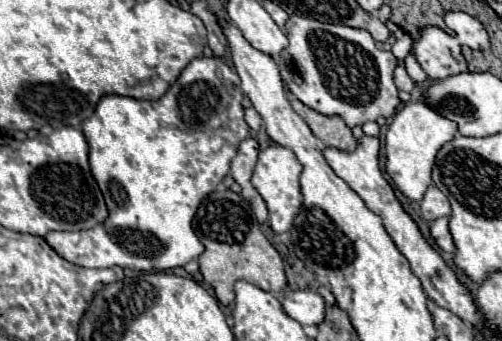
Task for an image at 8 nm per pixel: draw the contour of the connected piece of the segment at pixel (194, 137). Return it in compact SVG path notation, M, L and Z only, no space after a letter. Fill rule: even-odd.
M200 56L200 58L194 58L194 60L188 64L188 72L186 72L186 68L184 68L184 72L180 74L180 78L170 86L170 90L168 90L158 102L134 100L134 98L116 96L116 94L104 96L104 98L98 102L98 106L96 106L94 114L90 116L90 120L86 120L86 122L82 124L82 132L84 132L84 136L86 136L86 124L88 124L88 138L86 138L86 142L88 142L88 146L90 146L90 168L92 168L92 176L96 178L96 182L98 182L98 186L100 186L100 190L102 190L102 194L104 194L104 200L106 200L106 206L108 206L108 218L106 218L102 224L98 224L96 228L92 228L92 230L80 230L80 232L48 232L48 234L46 234L46 242L48 242L48 244L56 250L56 254L60 254L64 260L68 260L68 262L72 262L72 264L78 264L78 266L84 266L84 268L112 268L112 266L116 264L116 266L120 266L120 268L130 268L130 270L138 270L138 272L150 272L150 270L170 270L170 268L186 266L190 260L198 258L198 256L204 252L204 246L200 244L200 240L196 238L196 234L194 234L194 230L192 230L192 218L194 218L194 214L196 214L196 206L202 202L204 194L210 194L210 192L212 192L214 184L218 186L218 184L222 182L222 178L224 178L224 176L228 174L228 170L230 170L230 160L234 158L240 140L244 140L246 136L250 136L250 128L248 128L248 124L244 122L242 98L244 98L244 92L240 90L240 78L238 78L238 74L236 74L236 72L226 64L226 60L220 58L220 56L208 56L208 58L206 58L206 56ZM192 88L194 88L194 90L212 90L210 96L212 96L212 100L218 100L218 102L214 102L214 106L220 106L220 110L222 110L222 120L224 120L224 126L222 126L220 130L212 130L212 134L186 134L186 132L176 130L174 126L166 126L164 122L160 122L158 114L154 114L154 108L162 106L164 100L184 100L184 106L186 106L188 102L192 102L190 106L186 106L186 110L192 110L192 108L194 108L194 90L192 90Z

